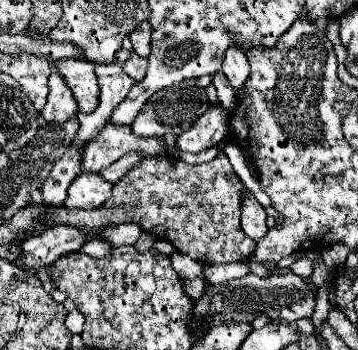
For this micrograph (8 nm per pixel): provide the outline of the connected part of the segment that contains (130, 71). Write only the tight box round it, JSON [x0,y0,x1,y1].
[124,55,148,81]

